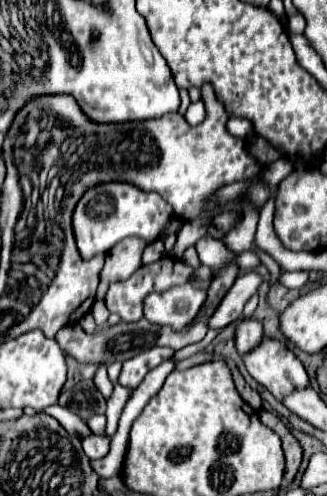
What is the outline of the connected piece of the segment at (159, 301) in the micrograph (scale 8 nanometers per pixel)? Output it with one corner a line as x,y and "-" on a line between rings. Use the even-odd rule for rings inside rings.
192,284
176,286
164,292
154,292
144,300
144,318
158,326
182,330
194,320
204,300
206,292

